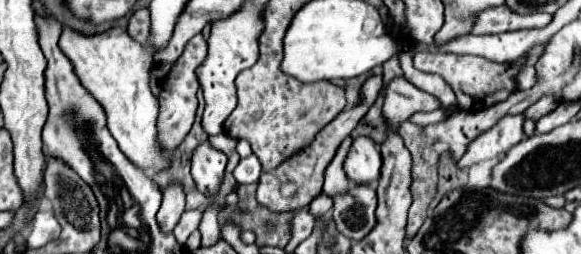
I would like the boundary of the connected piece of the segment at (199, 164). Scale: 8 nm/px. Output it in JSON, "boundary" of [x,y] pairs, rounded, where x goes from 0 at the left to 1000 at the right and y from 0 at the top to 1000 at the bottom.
{"boundary":[[[351,559],[334,591],[330,701],[344,756],[351,756],[355,772],[365,772],[368,756],[375,756],[375,732],[386,701],[389,638],[392,638],[389,606],[365,583],[361,559]]]}

